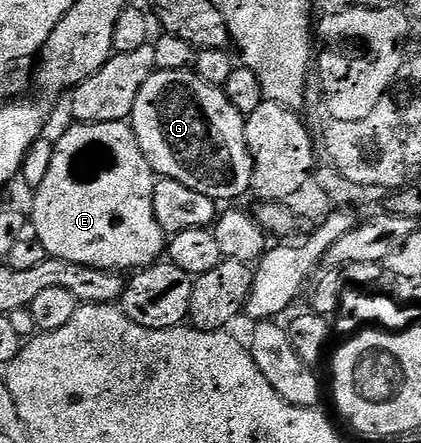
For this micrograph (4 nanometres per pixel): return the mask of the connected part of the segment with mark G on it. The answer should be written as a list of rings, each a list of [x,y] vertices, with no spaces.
[[[183,69],[152,72],[150,79],[142,83],[138,99],[134,99],[130,124],[138,139],[138,147],[157,178],[174,179],[190,187],[190,191],[198,191],[198,195],[206,195],[217,203],[236,203],[252,188],[252,156],[246,143],[245,120],[245,114],[230,103],[221,86],[206,83],[195,71]]]

